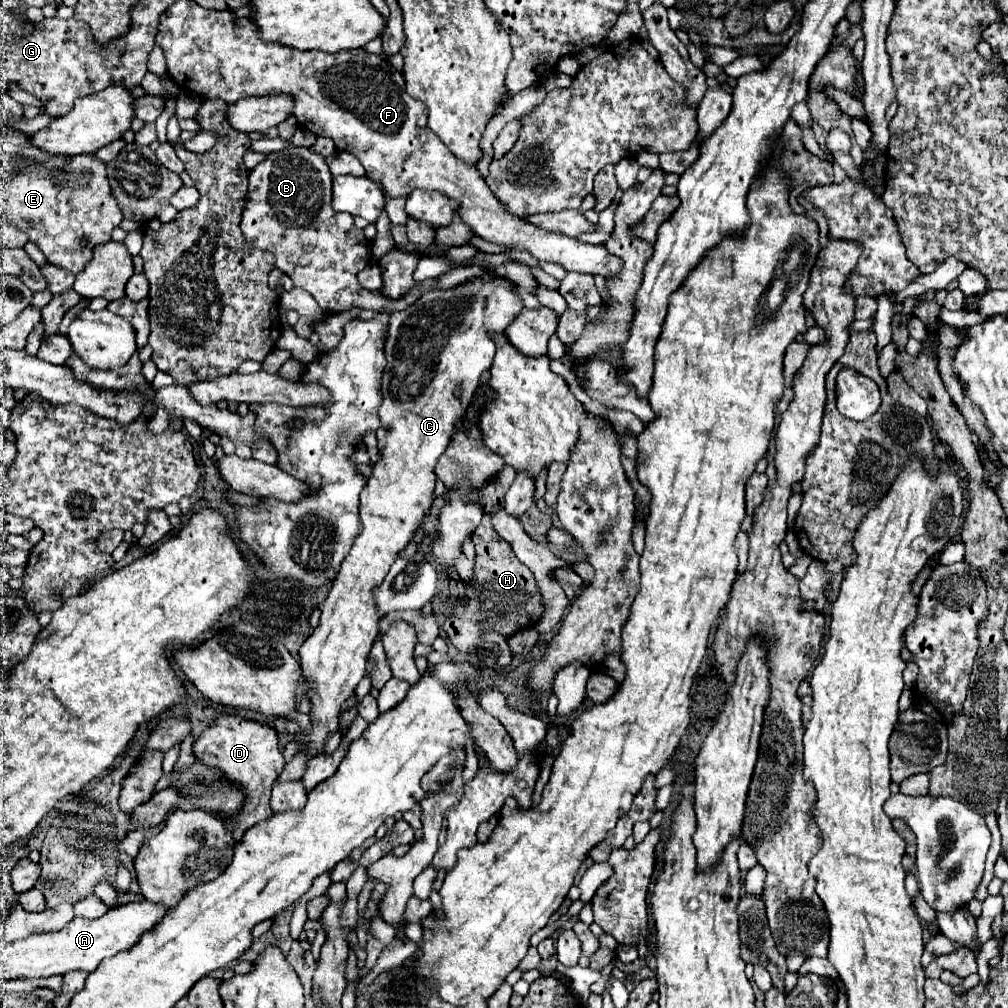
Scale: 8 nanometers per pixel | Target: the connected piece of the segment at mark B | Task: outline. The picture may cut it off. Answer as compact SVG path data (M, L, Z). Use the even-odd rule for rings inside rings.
M286 148L278 154L268 154L268 160L258 164L254 170L250 170L250 184L246 194L246 204L242 212L242 234L246 240L262 250L268 250L276 256L276 268L286 272L296 288L302 288L314 296L314 300L320 304L324 312L346 312L350 308L364 308L364 310L401 311L412 305L420 296L421 291L413 287L408 294L398 300L386 300L378 292L364 290L356 274L368 264L370 260L370 248L368 240L364 238L362 230L358 230L352 222L350 214L338 214L332 210L330 202L330 188L332 188L332 174L324 162L324 158L310 148Z

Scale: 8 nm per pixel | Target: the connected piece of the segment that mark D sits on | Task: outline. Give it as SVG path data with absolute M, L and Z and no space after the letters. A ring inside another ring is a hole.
M222 714L194 740L194 754L200 762L220 768L224 776L242 784L248 790L246 804L238 816L228 816L230 826L234 830L234 840L238 842L246 828L266 820L272 816L270 808L270 790L278 772L284 768L284 756L278 748L278 734L270 724L246 720L236 714Z

